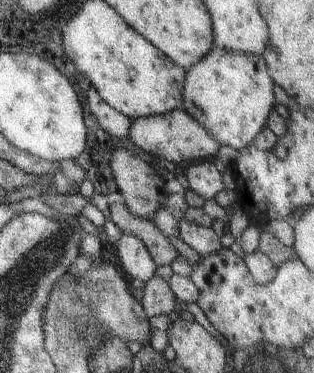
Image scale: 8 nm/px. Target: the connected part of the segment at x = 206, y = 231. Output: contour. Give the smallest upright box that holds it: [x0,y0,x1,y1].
[177,217,221,257]

